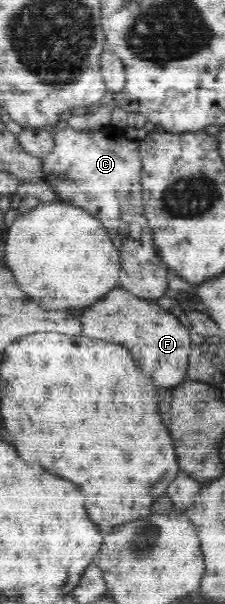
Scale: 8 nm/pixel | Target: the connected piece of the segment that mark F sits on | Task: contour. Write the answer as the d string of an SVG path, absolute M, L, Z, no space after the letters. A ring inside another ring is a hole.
M120 286L116 290L112 290L108 296L100 299L94 306L83 309L80 316L82 325L82 334L88 338L98 338L98 340L112 340L116 344L124 344L134 356L136 364L140 366L140 370L148 376L152 376L150 380L156 386L176 386L176 384L184 383L188 368L189 356L191 353L191 334L189 330L179 321L179 318L167 310L162 309L152 300L140 298L126 289L120 290Z

